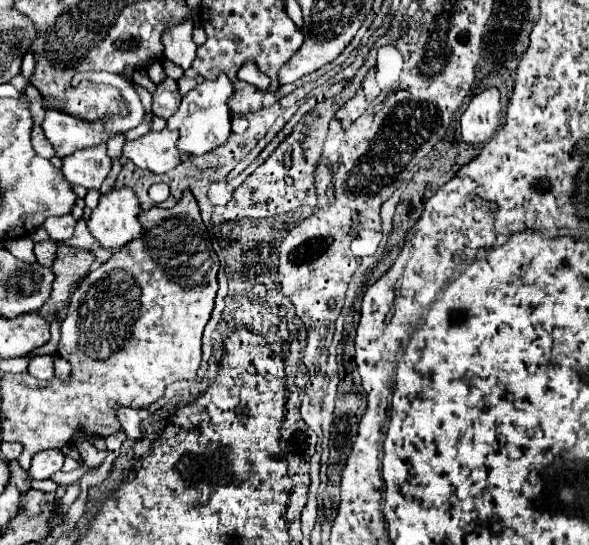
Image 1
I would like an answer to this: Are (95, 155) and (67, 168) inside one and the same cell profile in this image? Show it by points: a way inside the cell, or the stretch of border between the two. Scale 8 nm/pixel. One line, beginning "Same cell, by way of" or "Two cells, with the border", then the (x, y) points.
Same cell, by way of (89, 155)

